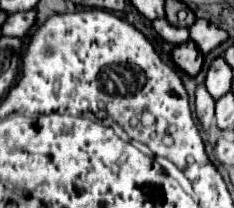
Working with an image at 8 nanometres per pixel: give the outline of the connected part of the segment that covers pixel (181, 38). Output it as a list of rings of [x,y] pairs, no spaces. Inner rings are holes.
[[[157,19],[153,21],[153,29],[157,31],[157,35],[167,41],[169,45],[177,47],[177,45],[183,45],[189,41],[189,29],[179,29],[179,27],[173,27],[171,23],[167,23],[165,19]]]

